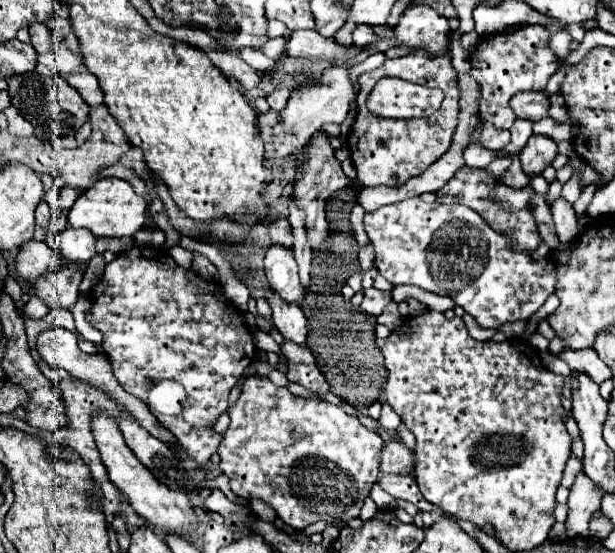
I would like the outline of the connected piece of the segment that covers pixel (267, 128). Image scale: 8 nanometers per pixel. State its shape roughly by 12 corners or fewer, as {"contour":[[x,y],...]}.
{"contour":[[347,65],[325,69],[283,111],[259,115],[265,157],[295,153],[341,125],[355,89]]}

